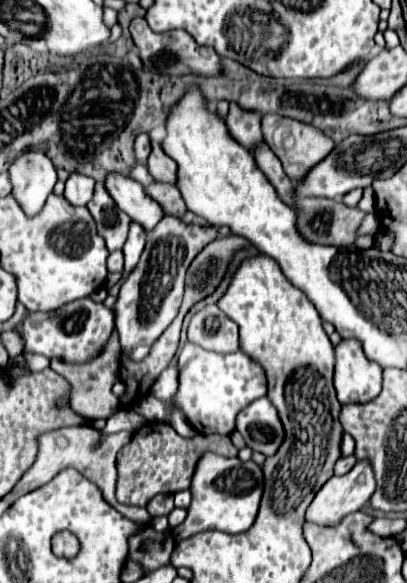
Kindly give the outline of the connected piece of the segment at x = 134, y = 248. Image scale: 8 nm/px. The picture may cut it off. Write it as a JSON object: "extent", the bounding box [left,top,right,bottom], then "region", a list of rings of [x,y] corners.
{"extent":[122,224,146,280],"region":[[[132,224],[132,226],[130,226],[128,240],[126,240],[124,248],[122,248],[122,252],[124,252],[124,270],[122,270],[122,280],[126,280],[126,276],[128,276],[128,274],[134,270],[134,266],[138,264],[144,246],[146,246],[146,232],[142,230],[142,226]]]}

